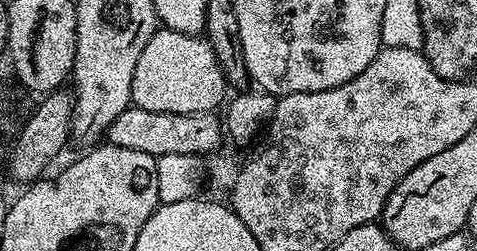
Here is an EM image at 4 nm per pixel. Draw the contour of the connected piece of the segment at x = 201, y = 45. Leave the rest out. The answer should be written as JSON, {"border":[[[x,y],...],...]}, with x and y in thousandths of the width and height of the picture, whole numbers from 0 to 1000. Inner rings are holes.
{"border":[[[331,112],[308,159],[308,191],[291,207],[291,243],[283,251],[283,303],[275,303],[277,418],[317,446],[436,454],[474,402],[472,351],[472,291],[438,163],[344,112]]]}

